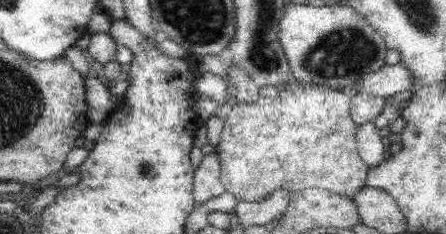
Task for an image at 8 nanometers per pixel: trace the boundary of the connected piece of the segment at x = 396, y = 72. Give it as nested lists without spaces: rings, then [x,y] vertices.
[[[398,62],[395,65],[385,65],[374,73],[367,73],[366,76],[360,77],[352,88],[341,89],[348,95],[348,98],[354,94],[368,94],[374,98],[389,99],[396,93],[406,93],[412,85],[412,78],[408,70]]]

